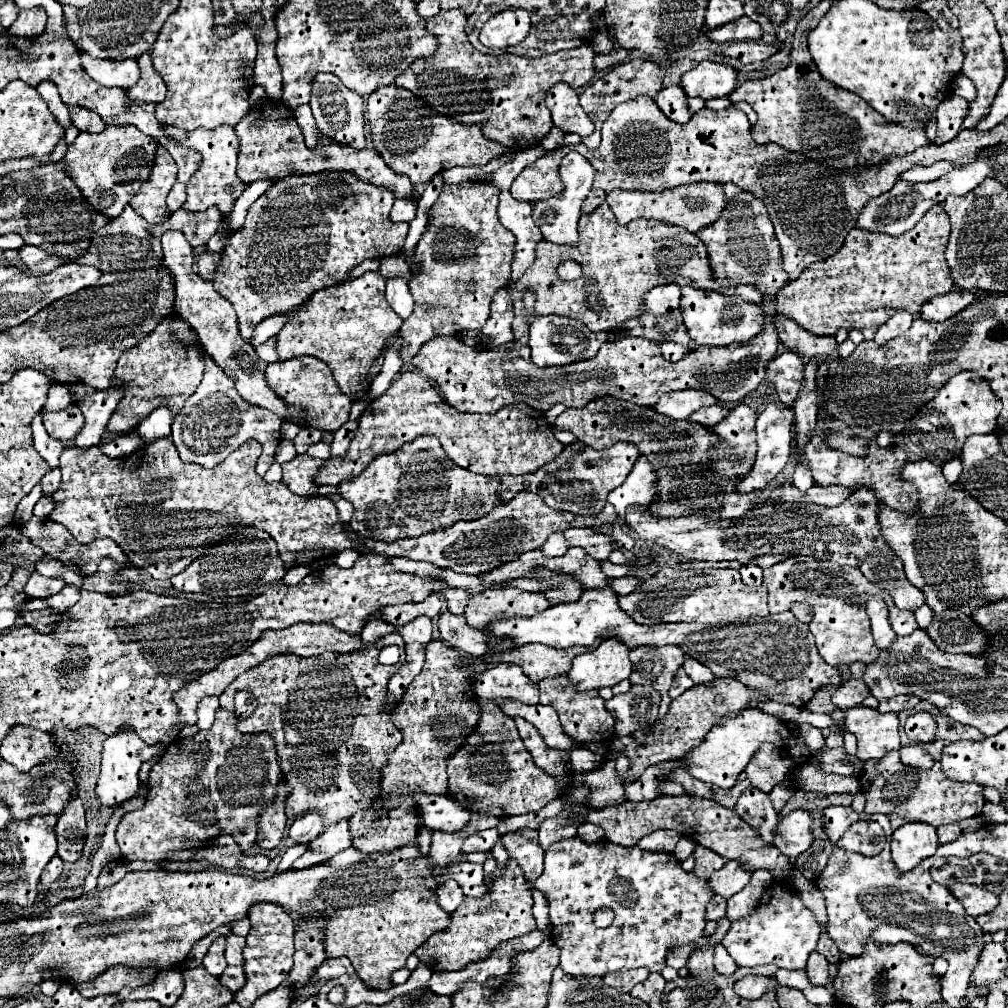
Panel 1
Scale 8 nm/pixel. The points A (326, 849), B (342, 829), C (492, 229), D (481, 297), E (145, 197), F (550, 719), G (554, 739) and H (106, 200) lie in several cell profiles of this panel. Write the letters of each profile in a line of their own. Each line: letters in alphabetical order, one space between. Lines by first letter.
A B
C D
E
F G
H

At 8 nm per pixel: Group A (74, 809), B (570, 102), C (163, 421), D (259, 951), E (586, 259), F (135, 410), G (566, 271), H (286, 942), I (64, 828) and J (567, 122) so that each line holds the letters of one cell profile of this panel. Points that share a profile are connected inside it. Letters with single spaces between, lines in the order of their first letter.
A I
B J
C
D H
E
F
G

